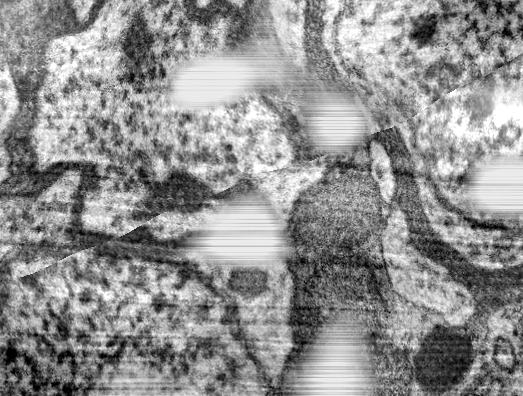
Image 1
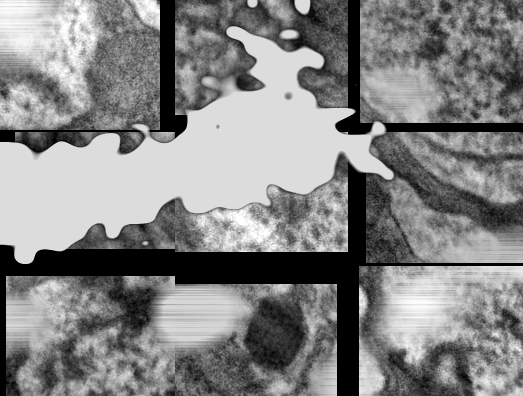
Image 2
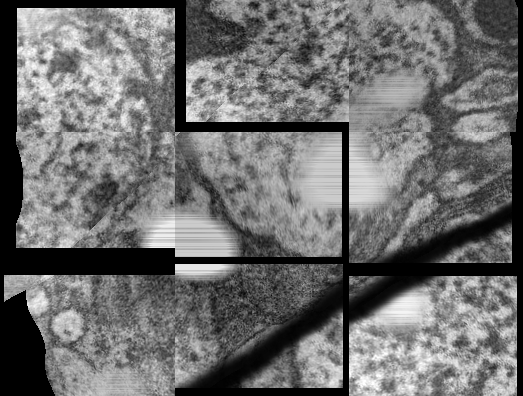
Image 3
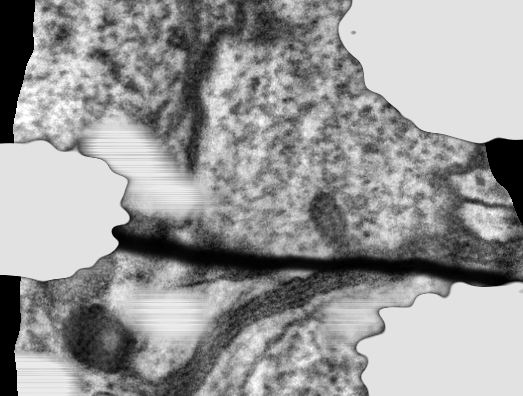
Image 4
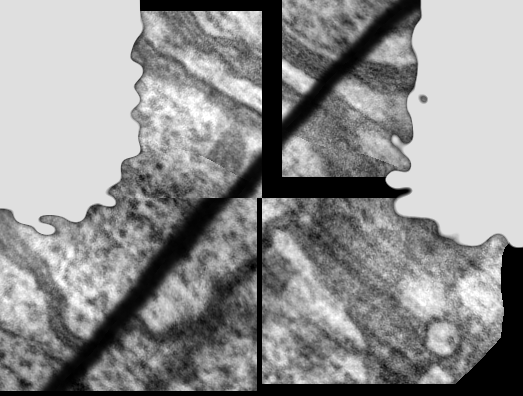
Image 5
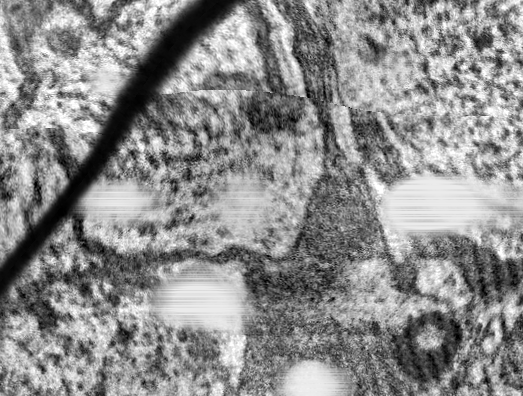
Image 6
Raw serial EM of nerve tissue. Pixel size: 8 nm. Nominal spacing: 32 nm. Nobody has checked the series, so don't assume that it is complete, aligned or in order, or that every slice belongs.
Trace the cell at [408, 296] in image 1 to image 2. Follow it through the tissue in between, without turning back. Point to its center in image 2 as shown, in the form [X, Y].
[444, 238]

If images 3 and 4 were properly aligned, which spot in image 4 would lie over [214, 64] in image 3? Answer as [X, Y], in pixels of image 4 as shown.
[259, 57]

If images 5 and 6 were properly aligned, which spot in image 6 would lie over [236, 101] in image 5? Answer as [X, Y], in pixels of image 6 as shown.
[277, 69]

